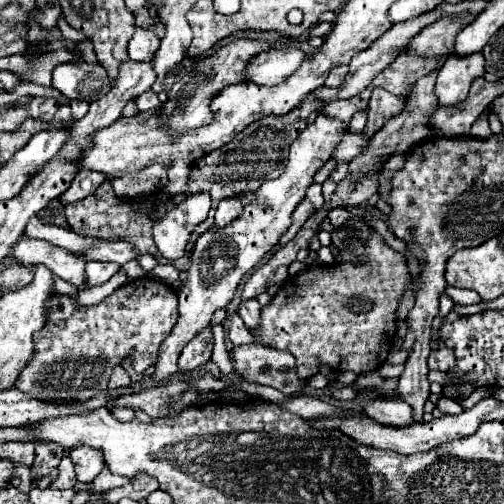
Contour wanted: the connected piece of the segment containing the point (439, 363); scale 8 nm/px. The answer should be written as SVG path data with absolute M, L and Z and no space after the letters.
M438 335L436 337L436 343L438 343L438 349L430 351L430 357L428 357L428 367L430 369L438 369L438 371L452 371L456 369L456 357L454 357L454 351L452 349L446 349L442 337Z

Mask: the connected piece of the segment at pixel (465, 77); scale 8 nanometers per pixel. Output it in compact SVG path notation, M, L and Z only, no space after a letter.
M474 53L470 57L454 57L450 55L446 65L438 71L438 79L434 85L434 95L438 97L438 105L460 105L468 97L468 89L472 79L484 75L484 57L482 53Z

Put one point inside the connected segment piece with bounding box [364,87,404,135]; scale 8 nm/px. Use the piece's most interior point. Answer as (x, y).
(383, 105)

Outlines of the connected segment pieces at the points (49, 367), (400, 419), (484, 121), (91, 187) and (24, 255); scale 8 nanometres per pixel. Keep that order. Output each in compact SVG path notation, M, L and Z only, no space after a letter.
M136 279L106 297L102 303L79 309L77 295L54 294L48 301L48 320L46 325L34 335L34 357L32 361L22 369L18 375L16 387L24 393L28 393L32 399L42 399L42 401L54 401L54 403L64 403L64 401L88 401L94 397L98 391L104 391L108 387L110 373L114 365L122 363L126 357L132 361L134 371L146 371L150 365L156 363L158 359L158 349L160 343L170 335L170 329L174 327L178 320L178 297L176 291L156 279Z
M380 399L380 401L368 403L364 413L388 427L408 427L414 423L412 409L402 399Z
M480 115L480 119L472 125L472 137L476 137L476 139L488 139L490 137L490 127L488 127L488 117L484 117L484 115Z
M78 171L70 189L62 195L62 203L72 203L72 201L78 201L78 199L92 195L104 183L104 179L106 177L102 177L102 175L92 177L90 171Z
M20 237L20 241L12 245L12 257L20 265L42 263L50 271L54 271L60 279L76 285L78 289L86 289L86 277L84 277L86 261L80 255L64 251L46 241Z

